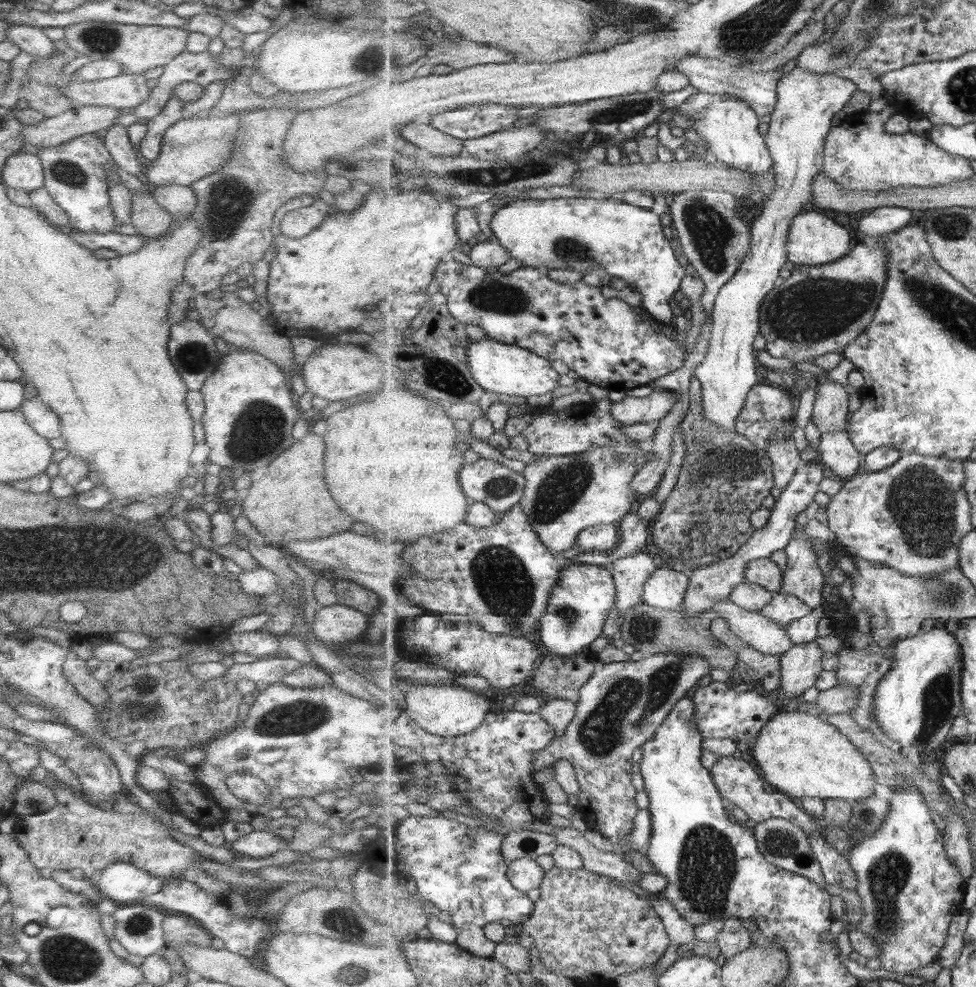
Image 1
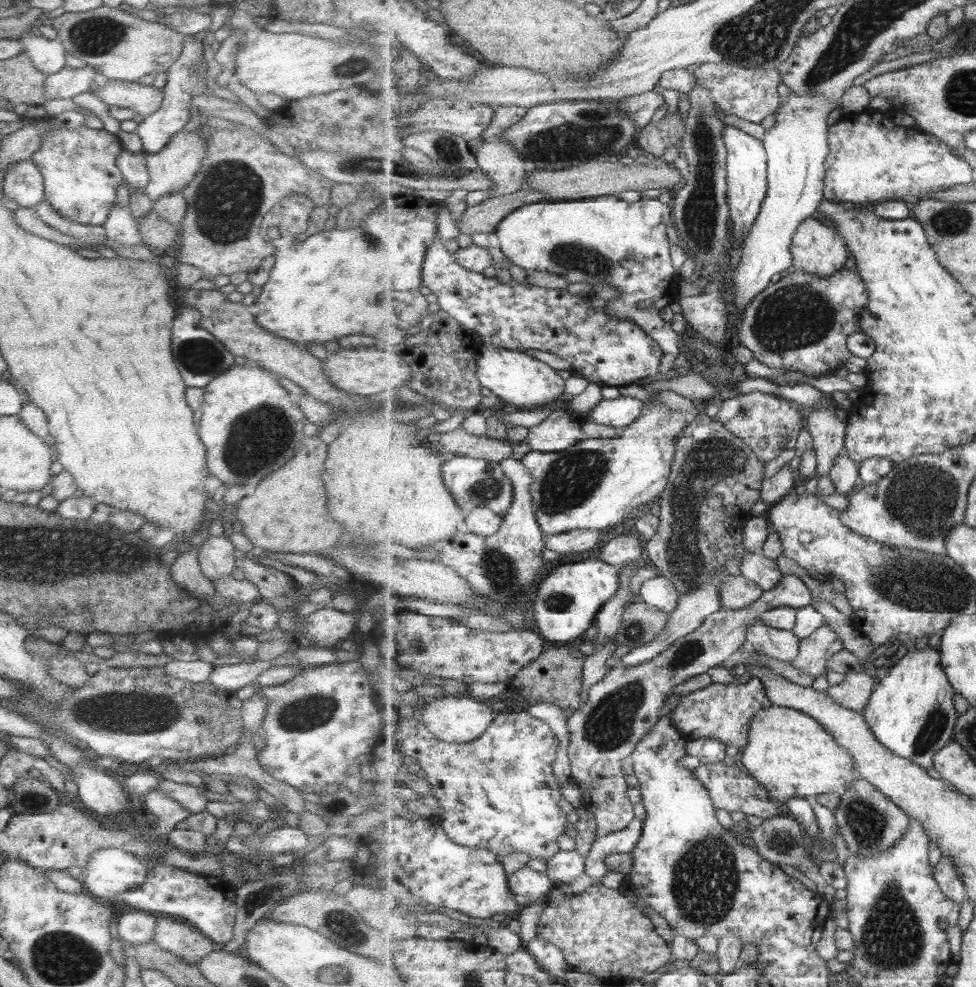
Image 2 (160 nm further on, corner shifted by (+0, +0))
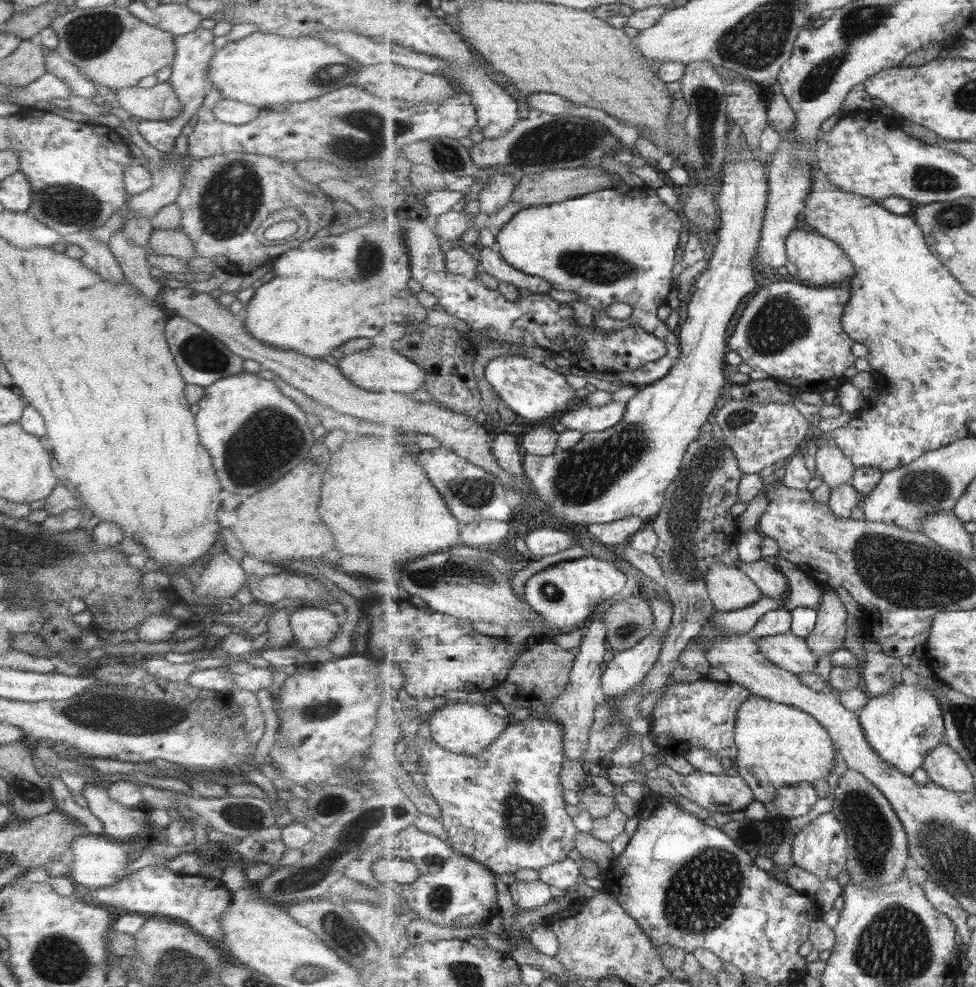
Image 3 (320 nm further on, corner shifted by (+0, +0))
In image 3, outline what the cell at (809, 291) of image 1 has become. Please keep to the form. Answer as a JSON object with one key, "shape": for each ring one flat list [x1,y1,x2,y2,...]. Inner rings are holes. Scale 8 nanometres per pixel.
{"shape":[[773,282,767,288,760,288,747,304,735,322,733,336,729,337,729,349,736,351,742,362,752,370,762,370,783,388,800,390,836,390,847,382,845,370,856,365,853,354,852,336,844,331,842,316,851,298,851,286,805,285,795,282]]}

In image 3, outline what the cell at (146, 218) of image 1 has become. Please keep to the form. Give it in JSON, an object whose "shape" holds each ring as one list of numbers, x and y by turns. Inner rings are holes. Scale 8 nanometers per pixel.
{"shape":[[178,228,152,229,148,243,149,248,155,255,173,256,173,258,181,261,189,261,196,256,193,243]]}

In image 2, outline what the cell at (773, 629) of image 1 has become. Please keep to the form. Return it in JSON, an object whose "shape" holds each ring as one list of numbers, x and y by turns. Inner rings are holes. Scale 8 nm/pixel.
{"shape":[[761,619,748,628,747,640,759,654,790,663,798,658,802,641,793,631,771,628]]}

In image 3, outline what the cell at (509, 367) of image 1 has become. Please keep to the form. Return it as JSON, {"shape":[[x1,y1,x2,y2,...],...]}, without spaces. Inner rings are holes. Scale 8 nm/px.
{"shape":[[500,355,484,367,485,378,494,386,500,399,525,420,545,420,557,412,567,413,578,404,576,388,567,382,565,371,551,370,542,362,519,355]]}

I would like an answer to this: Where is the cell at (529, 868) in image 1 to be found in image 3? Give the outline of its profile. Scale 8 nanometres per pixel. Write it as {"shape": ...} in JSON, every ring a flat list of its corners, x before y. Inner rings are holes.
{"shape":[[516,880,509,885,509,892,517,911,535,910,539,906,549,904,557,894,556,888,543,882,521,882]]}

